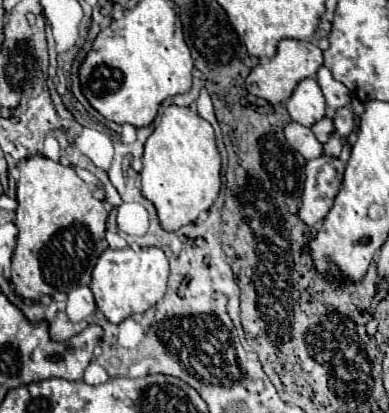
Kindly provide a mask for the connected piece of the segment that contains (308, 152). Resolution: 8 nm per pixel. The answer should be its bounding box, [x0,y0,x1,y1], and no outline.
[285,121,323,161]

